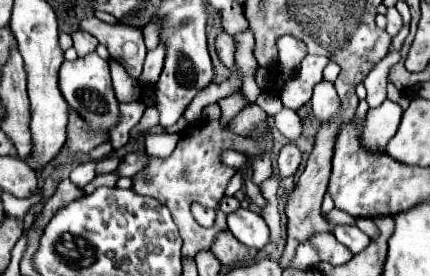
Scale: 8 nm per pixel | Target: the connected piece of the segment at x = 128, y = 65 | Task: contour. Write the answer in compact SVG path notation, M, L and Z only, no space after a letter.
M83 16L79 20L79 28L93 34L99 44L103 44L111 58L115 58L131 78L137 78L143 70L145 60L145 44L139 28L127 24L107 24L95 16Z

